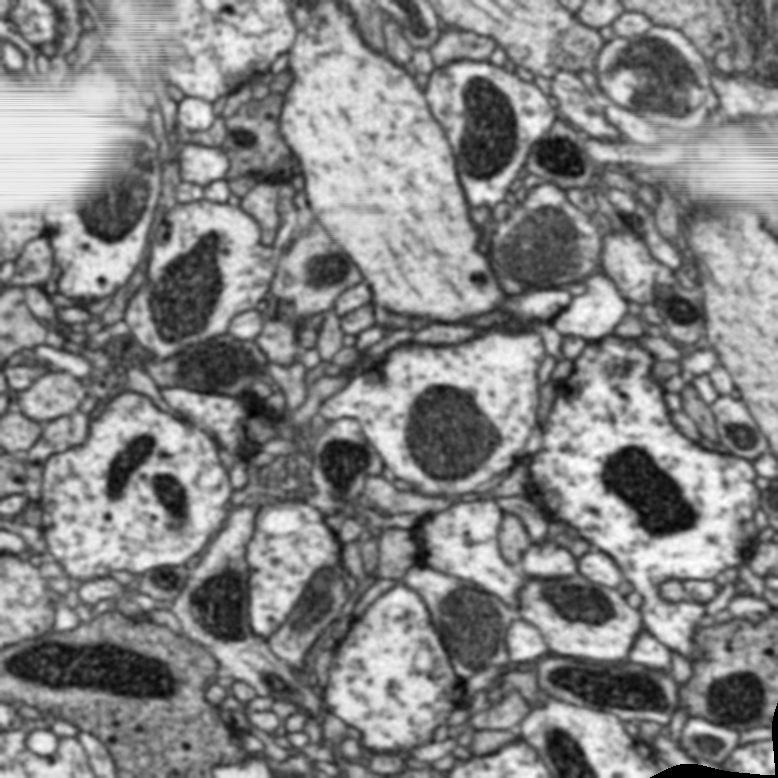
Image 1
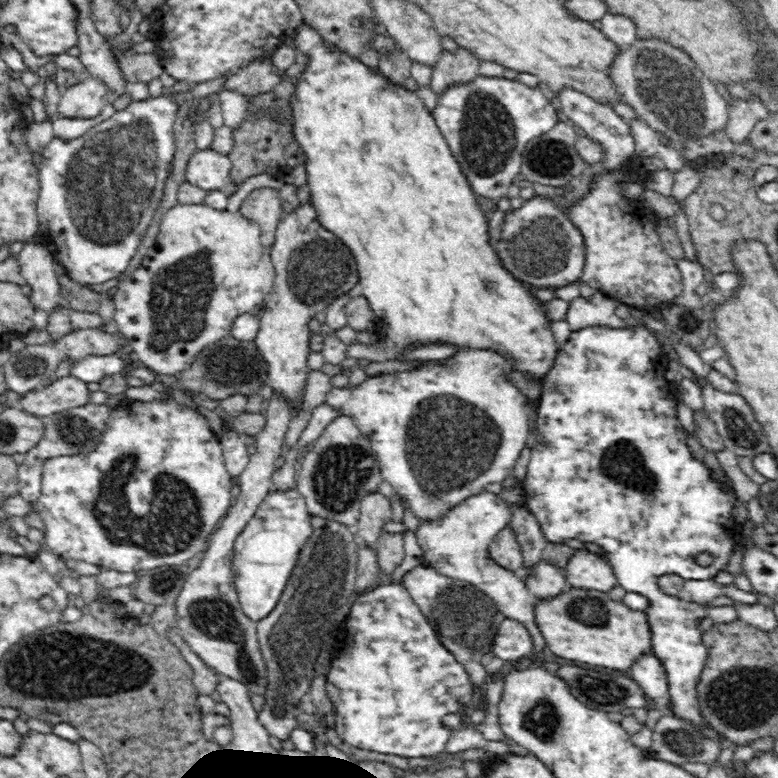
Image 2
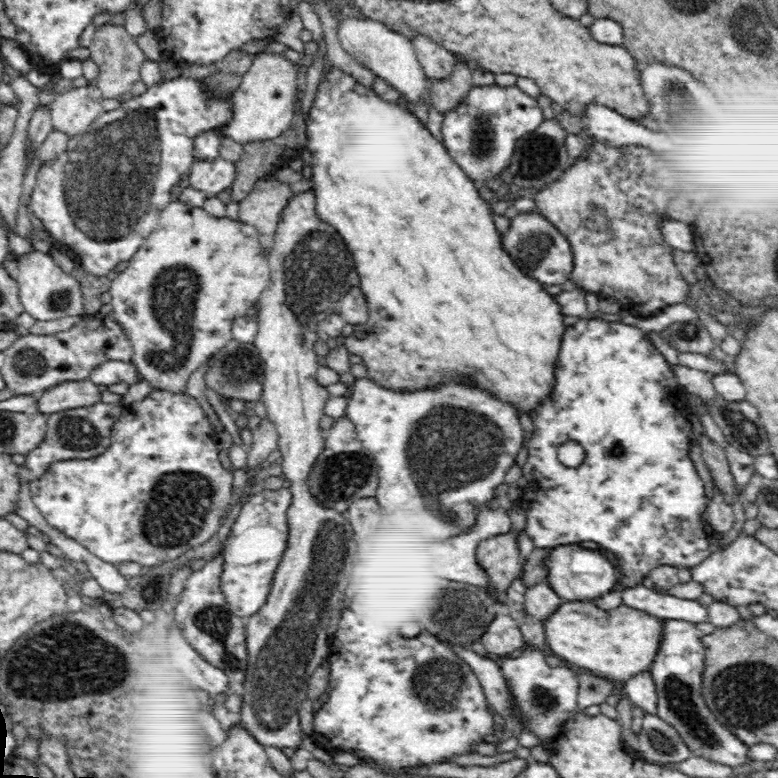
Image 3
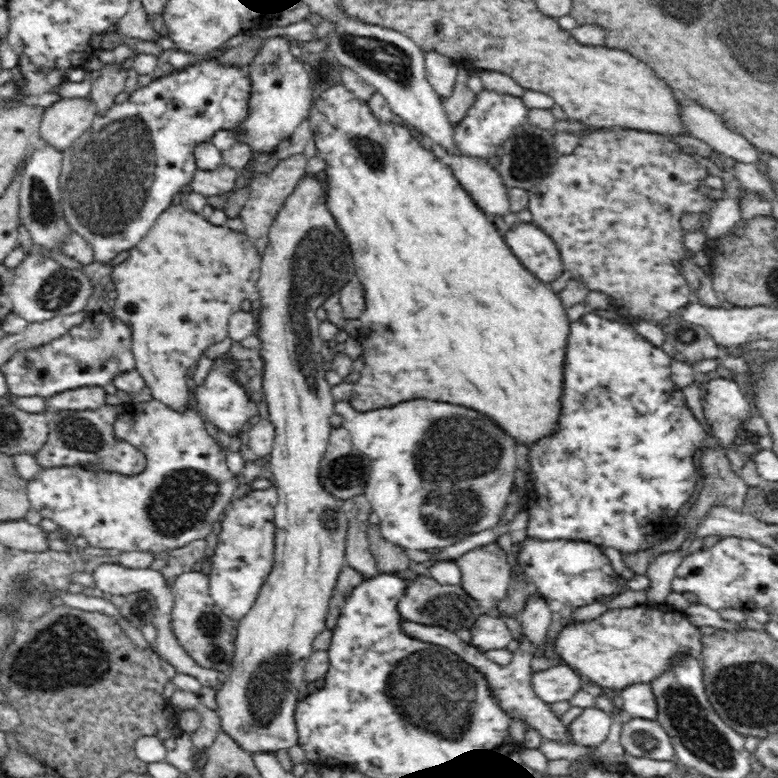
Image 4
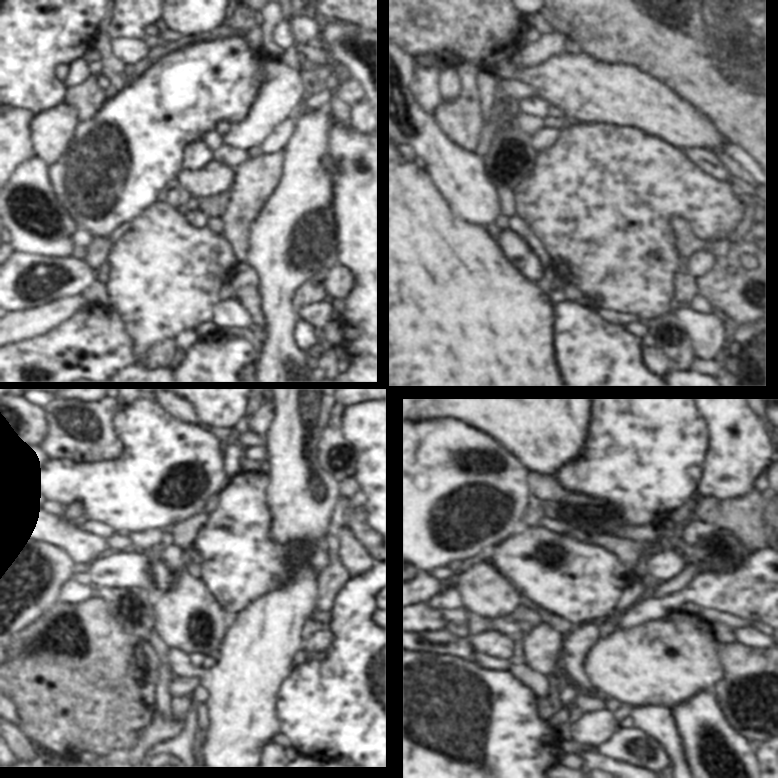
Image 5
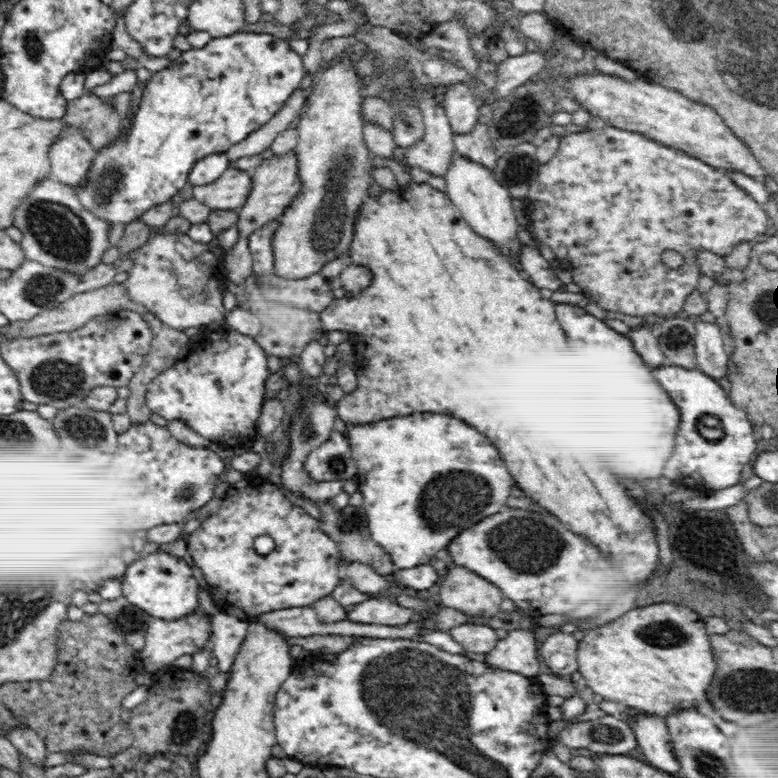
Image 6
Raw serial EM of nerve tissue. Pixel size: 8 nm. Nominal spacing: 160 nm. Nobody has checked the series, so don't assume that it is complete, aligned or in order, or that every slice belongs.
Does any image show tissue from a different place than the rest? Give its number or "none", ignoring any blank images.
none

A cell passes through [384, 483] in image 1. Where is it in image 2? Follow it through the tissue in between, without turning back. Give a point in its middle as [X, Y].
[376, 510]

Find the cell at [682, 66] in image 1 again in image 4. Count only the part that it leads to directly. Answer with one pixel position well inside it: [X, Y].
[706, 126]

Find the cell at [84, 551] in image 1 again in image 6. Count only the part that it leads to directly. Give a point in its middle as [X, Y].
[153, 480]

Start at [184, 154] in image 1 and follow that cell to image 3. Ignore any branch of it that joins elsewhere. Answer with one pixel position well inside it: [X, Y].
[212, 177]

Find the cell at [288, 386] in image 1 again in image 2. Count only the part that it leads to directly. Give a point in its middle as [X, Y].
[210, 618]

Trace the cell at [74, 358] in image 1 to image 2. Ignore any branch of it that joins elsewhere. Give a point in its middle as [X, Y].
[90, 369]

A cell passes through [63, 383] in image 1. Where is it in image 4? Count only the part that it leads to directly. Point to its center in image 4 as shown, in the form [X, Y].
[85, 399]

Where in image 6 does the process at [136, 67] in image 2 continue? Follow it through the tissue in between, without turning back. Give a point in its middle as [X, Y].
[101, 124]

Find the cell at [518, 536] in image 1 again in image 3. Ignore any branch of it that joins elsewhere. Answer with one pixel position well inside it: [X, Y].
[499, 557]

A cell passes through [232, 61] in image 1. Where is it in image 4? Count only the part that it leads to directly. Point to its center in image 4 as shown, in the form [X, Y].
[212, 3]

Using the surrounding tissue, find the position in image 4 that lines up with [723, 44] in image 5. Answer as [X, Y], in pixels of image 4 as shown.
[736, 48]

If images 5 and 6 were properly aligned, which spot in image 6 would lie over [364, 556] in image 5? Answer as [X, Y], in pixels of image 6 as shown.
[368, 567]

